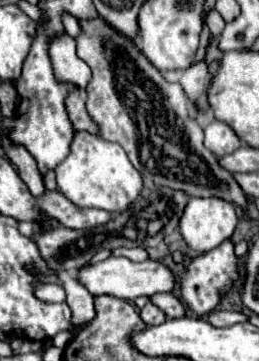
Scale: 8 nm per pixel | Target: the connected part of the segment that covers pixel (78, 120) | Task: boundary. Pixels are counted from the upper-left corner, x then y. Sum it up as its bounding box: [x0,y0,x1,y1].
[66,88,96,133]

